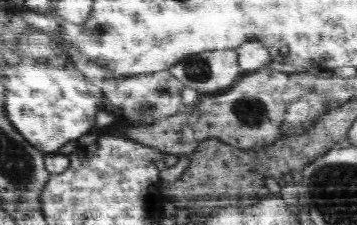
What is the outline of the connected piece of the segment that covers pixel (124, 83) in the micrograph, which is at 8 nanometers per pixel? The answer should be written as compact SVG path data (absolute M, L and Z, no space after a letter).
M69 47L69 54L71 54L70 61L73 61L73 65L87 78L89 85L95 85L103 93L108 107L121 110L123 117L130 122L141 119L139 111L145 103L153 107L153 117L156 121L168 119L172 115L185 111L183 102L181 102L181 93L183 93L183 87L186 85L173 76L170 70L122 77L122 75L112 75L110 69L97 65L94 61L89 61L74 47Z

